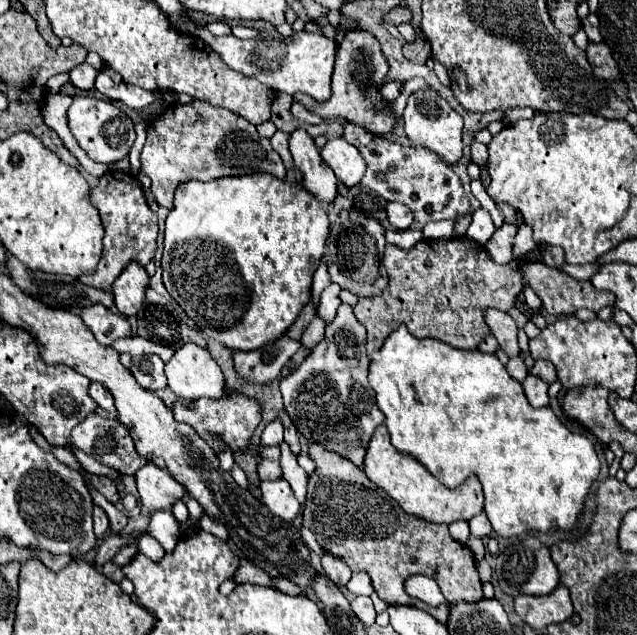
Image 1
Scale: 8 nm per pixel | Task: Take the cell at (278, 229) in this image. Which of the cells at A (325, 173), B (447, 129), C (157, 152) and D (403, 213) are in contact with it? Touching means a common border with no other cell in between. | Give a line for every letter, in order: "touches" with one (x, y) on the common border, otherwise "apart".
A: touches (312, 194)
B: apart
C: touches (219, 178)
D: apart

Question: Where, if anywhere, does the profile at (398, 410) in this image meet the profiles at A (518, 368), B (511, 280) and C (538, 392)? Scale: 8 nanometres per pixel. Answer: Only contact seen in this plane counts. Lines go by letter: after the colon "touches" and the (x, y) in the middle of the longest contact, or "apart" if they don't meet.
A: touches (510, 374)
B: touches (420, 337)
C: touches (528, 399)

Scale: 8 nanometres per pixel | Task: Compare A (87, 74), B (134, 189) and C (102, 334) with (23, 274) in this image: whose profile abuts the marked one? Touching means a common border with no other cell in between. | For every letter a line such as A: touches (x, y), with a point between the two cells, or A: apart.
A: apart
B: touches (93, 286)
C: touches (94, 304)

